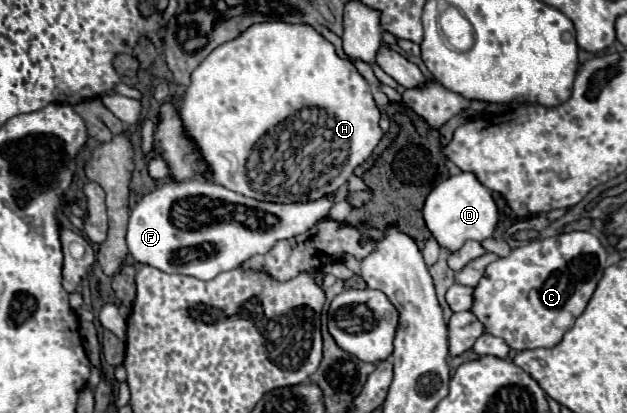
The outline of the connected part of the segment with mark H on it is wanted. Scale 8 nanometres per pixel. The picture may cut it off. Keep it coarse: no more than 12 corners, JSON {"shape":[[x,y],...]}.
{"shape":[[252,24],[180,116],[210,182],[336,192],[382,138],[308,24]]}

